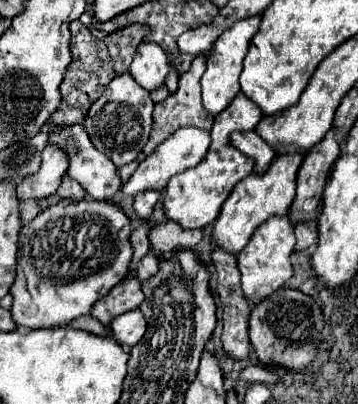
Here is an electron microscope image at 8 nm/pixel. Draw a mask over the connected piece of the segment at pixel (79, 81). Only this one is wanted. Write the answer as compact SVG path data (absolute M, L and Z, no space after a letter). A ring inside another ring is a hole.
M71 22L71 64L67 68L67 74L61 82L61 104L51 114L53 124L79 124L89 112L89 106L103 94L105 86L119 74L129 72L129 64L135 56L137 46L143 42L143 38L149 34L147 26L143 24L131 24L123 30L117 30L109 34L105 40L93 38L93 34L81 24Z

